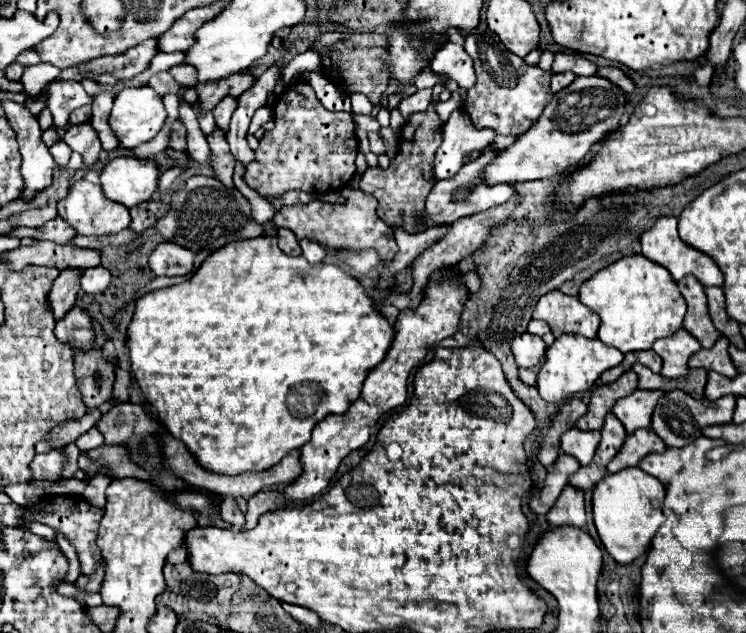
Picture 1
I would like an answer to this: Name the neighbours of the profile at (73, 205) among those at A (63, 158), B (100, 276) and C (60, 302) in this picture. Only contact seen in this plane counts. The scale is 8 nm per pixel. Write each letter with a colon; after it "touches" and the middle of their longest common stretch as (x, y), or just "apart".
A: apart
B: apart
C: apart

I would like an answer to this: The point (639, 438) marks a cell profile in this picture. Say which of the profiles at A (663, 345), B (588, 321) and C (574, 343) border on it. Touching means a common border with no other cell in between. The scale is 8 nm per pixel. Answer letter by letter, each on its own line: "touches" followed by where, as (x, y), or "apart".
A: apart
B: apart
C: apart

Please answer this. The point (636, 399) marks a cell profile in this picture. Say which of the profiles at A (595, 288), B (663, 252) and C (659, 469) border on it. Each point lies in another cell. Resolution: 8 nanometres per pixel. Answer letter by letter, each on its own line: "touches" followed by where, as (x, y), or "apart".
A: apart
B: apart
C: apart

